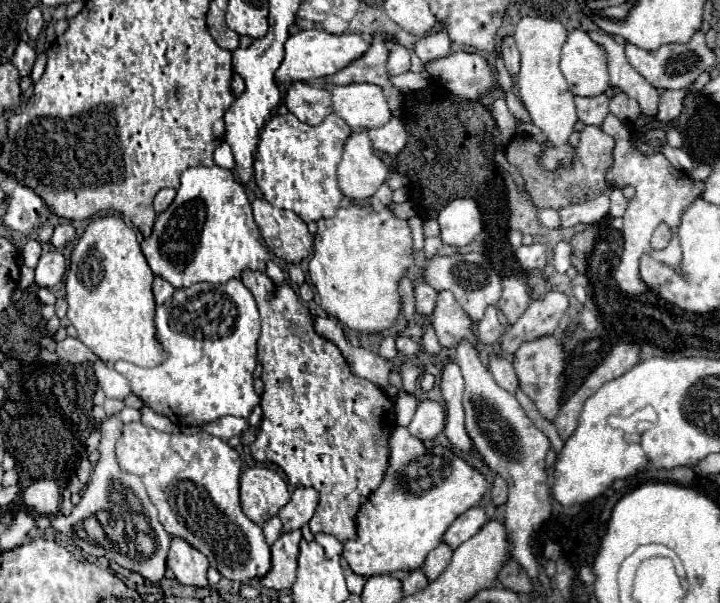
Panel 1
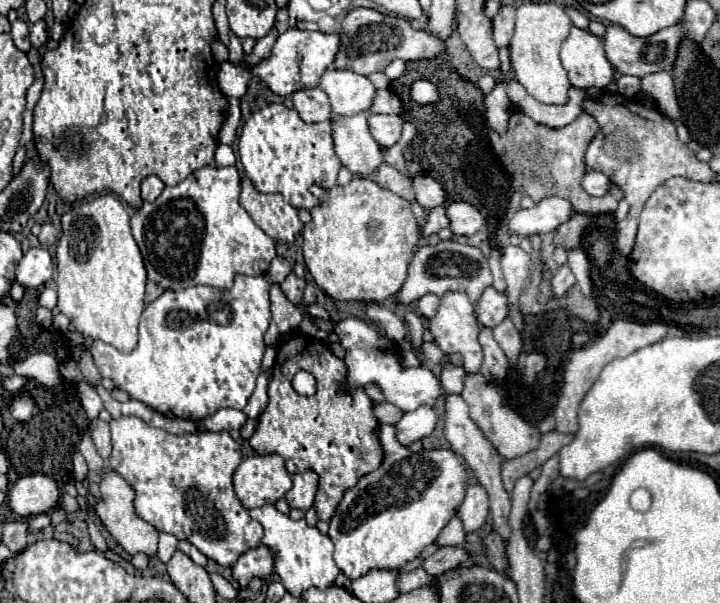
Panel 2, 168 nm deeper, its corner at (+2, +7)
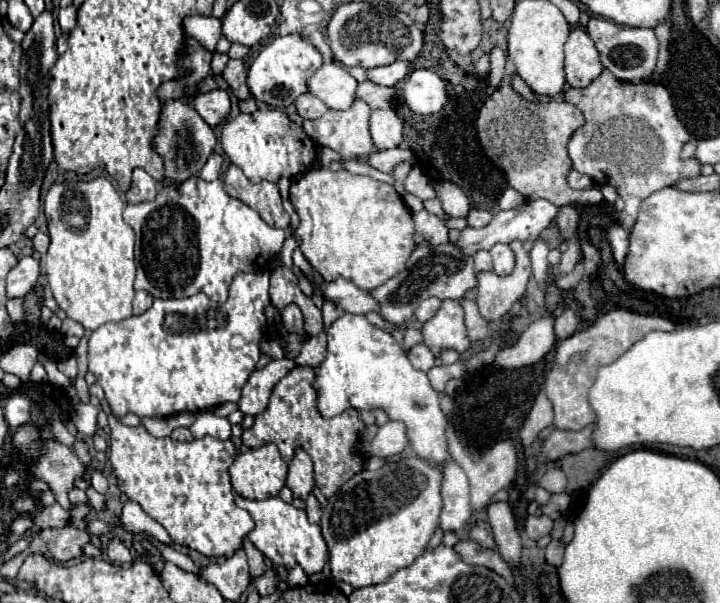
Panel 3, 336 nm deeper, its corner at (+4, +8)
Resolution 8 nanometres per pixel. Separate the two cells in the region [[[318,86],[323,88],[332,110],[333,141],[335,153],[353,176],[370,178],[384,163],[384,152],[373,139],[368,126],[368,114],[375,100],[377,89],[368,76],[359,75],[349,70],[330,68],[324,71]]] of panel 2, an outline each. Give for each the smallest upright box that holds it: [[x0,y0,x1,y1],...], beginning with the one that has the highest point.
[[318,67,378,117],[332,114,384,178]]

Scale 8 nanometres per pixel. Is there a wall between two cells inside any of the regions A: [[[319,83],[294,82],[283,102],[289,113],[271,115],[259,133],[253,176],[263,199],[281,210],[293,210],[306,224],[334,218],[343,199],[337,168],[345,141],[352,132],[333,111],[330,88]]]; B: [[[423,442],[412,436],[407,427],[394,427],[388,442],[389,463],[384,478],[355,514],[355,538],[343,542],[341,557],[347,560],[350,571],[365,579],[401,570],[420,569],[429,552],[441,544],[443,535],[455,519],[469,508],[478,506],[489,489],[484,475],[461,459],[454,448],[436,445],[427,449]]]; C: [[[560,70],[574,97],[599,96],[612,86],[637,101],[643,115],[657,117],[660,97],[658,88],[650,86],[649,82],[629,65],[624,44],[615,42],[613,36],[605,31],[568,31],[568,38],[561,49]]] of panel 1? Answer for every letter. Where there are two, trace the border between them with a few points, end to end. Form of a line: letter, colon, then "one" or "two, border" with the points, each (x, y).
A: two, border (289, 112), (292, 112), (301, 121), (311, 125), (316, 125), (329, 113), (333, 113)
B: one
C: two, border (586, 31), (604, 50), (610, 85)

